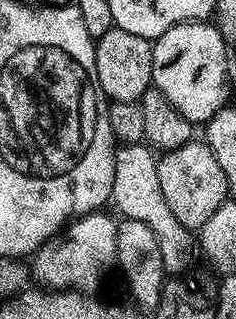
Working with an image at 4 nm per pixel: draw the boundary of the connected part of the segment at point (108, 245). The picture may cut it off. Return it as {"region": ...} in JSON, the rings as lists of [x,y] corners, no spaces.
{"region":[[[94,212],[92,214],[82,214],[81,217],[72,219],[64,227],[63,232],[58,232],[53,235],[53,237],[46,240],[41,247],[35,251],[31,258],[31,274],[34,279],[38,278],[38,283],[44,284],[48,289],[51,290],[75,290],[78,292],[93,292],[93,289],[96,288],[97,285],[101,282],[101,274],[105,274],[108,272],[112,266],[116,267],[119,262],[119,255],[117,253],[117,230],[119,227],[118,219],[113,219],[111,215],[105,214],[106,212]]]}

